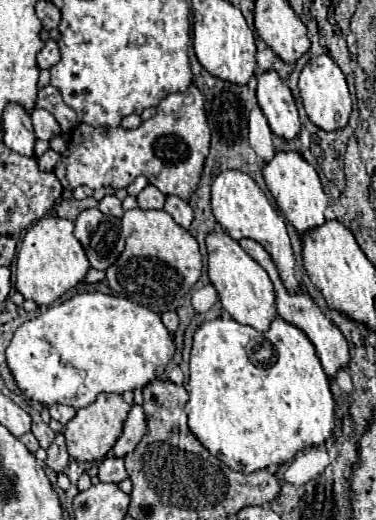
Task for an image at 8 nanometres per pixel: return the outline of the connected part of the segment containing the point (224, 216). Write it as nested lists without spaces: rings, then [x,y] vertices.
[[[227,170],[221,172],[211,186],[211,208],[215,214],[215,220],[219,222],[219,226],[233,238],[233,240],[241,240],[241,238],[251,238],[255,242],[259,242],[269,256],[273,258],[281,282],[287,288],[287,292],[295,294],[299,290],[299,282],[295,278],[295,258],[293,258],[293,250],[291,250],[291,242],[285,230],[285,220],[283,216],[271,206],[269,198],[265,196],[265,192],[255,184],[255,180],[251,176],[247,176],[245,172],[239,170]]]

